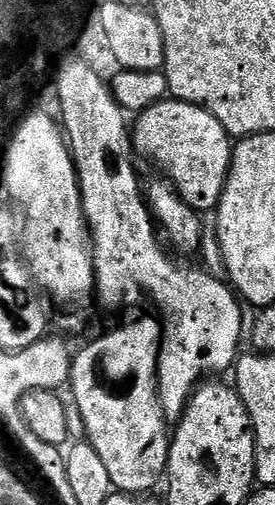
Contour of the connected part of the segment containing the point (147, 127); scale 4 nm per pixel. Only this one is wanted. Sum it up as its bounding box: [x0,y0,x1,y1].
[131,98,234,214]

